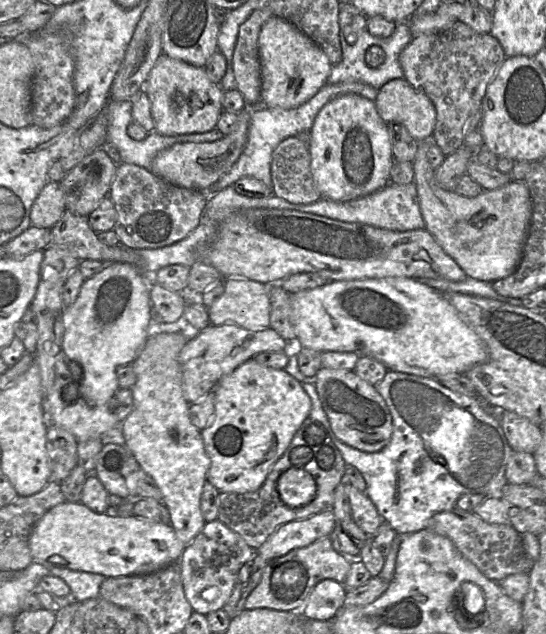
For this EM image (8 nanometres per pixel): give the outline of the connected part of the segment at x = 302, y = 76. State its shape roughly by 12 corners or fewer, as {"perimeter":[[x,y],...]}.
{"perimeter":[[291,22],[258,36],[260,100],[294,108],[327,83],[332,64]]}

